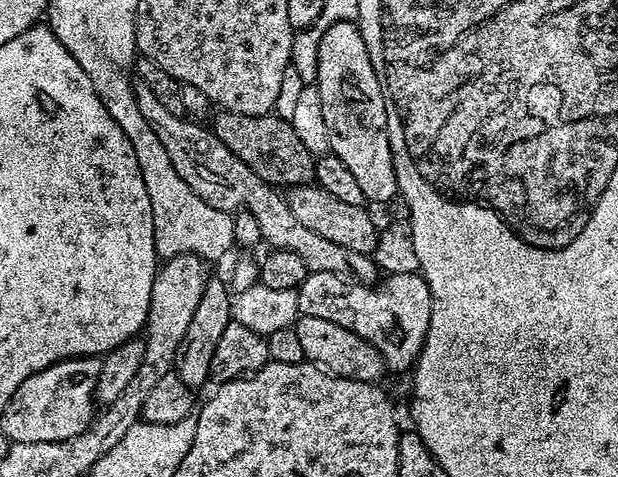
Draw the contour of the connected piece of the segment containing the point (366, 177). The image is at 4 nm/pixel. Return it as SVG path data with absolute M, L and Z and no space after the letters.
M338 20L321 31L316 87L324 110L324 126L328 126L330 152L348 166L367 201L386 206L399 195L398 179L386 133L386 97L382 95L362 31L352 20Z

